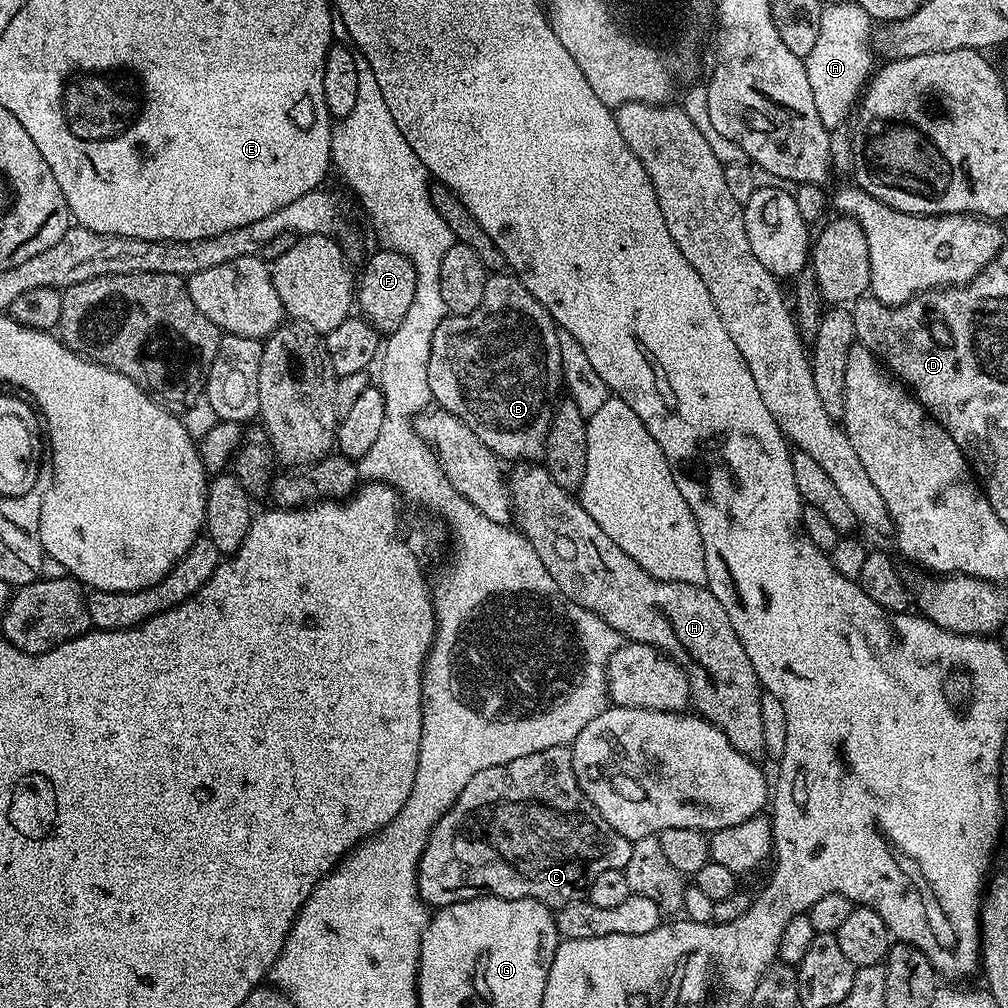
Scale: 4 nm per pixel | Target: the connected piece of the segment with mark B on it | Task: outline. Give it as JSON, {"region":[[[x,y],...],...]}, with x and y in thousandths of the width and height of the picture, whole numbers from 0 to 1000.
{"region":[[[485,273],[478,304],[465,313],[441,313],[431,327],[425,378],[430,398],[462,419],[497,457],[535,457],[558,389],[554,322],[513,274]]]}

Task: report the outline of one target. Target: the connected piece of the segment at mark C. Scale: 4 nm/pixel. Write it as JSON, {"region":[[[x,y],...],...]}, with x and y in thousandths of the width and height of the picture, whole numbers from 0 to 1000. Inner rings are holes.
{"region":[[[566,741],[534,744],[534,748],[510,752],[510,756],[474,764],[474,768],[462,776],[462,784],[454,788],[446,804],[425,827],[423,843],[417,852],[417,892],[433,903],[479,889],[526,891],[545,899],[564,897],[582,886],[585,875],[589,875],[593,867],[619,862],[625,852],[627,836],[593,808],[577,780],[573,780]]]}

